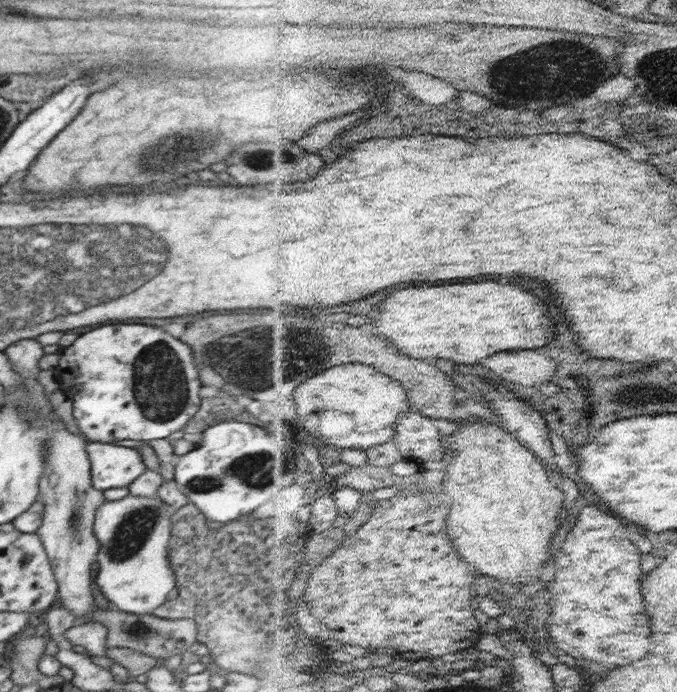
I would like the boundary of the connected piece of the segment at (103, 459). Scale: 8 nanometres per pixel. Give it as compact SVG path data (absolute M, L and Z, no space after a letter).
M88 442L87 455L91 464L91 481L102 492L128 488L147 468L136 448Z

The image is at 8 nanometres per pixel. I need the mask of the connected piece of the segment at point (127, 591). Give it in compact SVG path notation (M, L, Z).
M128 495L122 500L106 501L96 510L93 530L100 543L100 550L95 560L100 566L96 585L115 609L139 615L152 614L155 608L166 602L170 590L176 588L176 576L170 567L168 546L173 527L171 516L174 513L175 510L164 504L157 495L152 498Z

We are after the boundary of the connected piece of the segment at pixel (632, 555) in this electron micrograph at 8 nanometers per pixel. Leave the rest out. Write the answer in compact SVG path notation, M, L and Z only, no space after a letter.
M588 506L580 515L558 551L555 583L549 587L553 593L552 636L556 645L576 658L606 662L614 668L632 664L648 656L654 642L652 616L644 608L642 552L632 540L630 532L620 518L602 506Z

